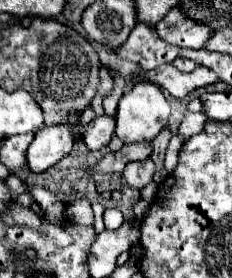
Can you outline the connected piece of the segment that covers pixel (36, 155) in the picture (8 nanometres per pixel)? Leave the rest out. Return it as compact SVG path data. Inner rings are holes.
M71 116L65 126L43 126L37 134L33 144L29 146L29 170L39 174L57 164L65 158L73 148L71 128L77 124L77 116Z

